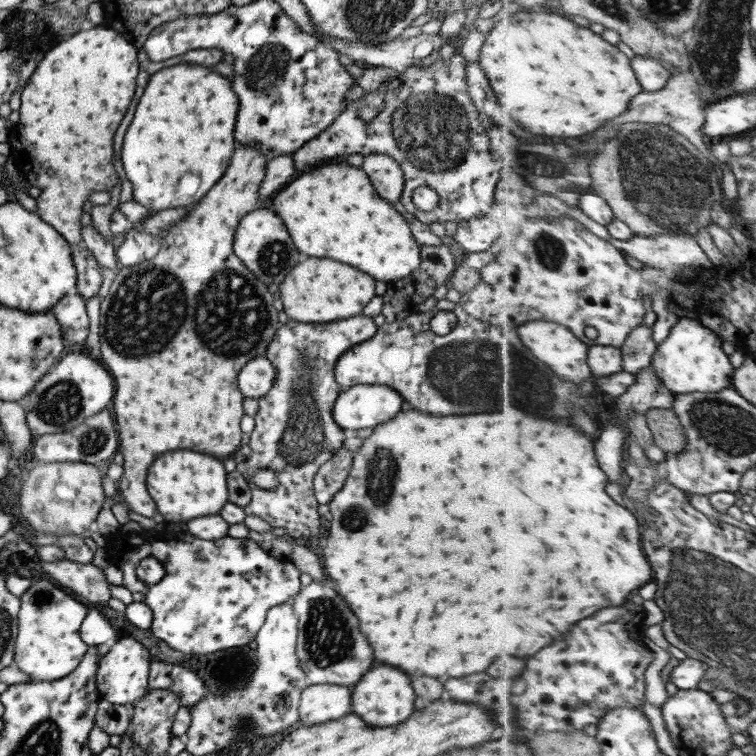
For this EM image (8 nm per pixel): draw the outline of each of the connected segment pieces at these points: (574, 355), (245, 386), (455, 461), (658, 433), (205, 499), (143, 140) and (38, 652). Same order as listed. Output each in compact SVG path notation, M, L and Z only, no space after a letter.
M529 322L520 326L519 336L524 345L529 346L529 350L533 350L533 354L549 368L553 368L561 378L577 384L591 378L593 372L587 366L587 352L590 346L583 339L577 338L568 326L555 324L555 322Z
M252 358L237 372L237 386L245 398L259 398L271 390L275 371L270 360Z
M519 408L467 416L431 416L408 409L381 426L375 425L357 452L352 454L343 486L328 502L329 534L321 550L322 568L337 584L337 594L357 616L359 630L367 638L375 660L395 666L409 676L461 678L485 670L497 656L533 656L555 640L565 640L565 634L569 634L579 620L589 618L603 608L624 605L633 590L655 578L648 555L641 550L643 523L633 511L619 506L605 492L607 484L609 476L597 462L593 438L585 436L573 424L545 420L531 412L525 414L525 410L521 412Z
M652 409L649 410L646 417L654 434L654 440L658 444L657 448L661 448L667 454L679 454L690 446L685 428L672 409Z
M173 450L155 458L147 470L145 486L157 506L157 512L167 522L187 522L197 516L217 514L219 508L227 502L225 470L221 462L189 450Z
M179 63L167 67L165 70L155 72L147 80L147 86L145 86L145 90L143 90L139 102L137 102L133 120L131 120L131 124L125 132L123 146L121 146L121 162L123 162L125 178L131 182L132 200L138 205L144 206L150 213L177 207L189 207L196 203L221 178L225 166L229 164L229 156L233 154L233 124L235 124L235 114L237 114L237 96L233 96L230 81L230 78L225 80L223 76L219 76L218 73L212 71L210 66L204 67L195 63Z
M33 581L18 598L18 628L12 661L31 682L56 681L67 676L79 665L88 649L78 634L88 609L49 581Z

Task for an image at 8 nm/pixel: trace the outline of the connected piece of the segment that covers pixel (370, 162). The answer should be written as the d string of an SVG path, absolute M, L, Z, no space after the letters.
M371 154L362 158L361 170L369 176L377 194L387 200L399 200L403 190L403 173L396 160L385 154Z

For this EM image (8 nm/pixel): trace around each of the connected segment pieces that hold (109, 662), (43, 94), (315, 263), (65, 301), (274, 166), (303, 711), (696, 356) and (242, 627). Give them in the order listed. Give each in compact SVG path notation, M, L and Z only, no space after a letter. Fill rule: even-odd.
M133 638L115 639L106 654L99 659L95 682L101 700L111 704L134 704L147 692L148 650Z
M95 26L89 30L77 31L75 34L69 36L65 40L58 40L54 45L44 49L44 54L37 63L32 74L26 80L20 92L20 105L19 105L19 118L17 122L17 128L13 132L10 144L10 154L6 156L11 160L13 168L17 170L18 174L25 178L31 187L38 188L40 190L39 195L35 198L36 210L34 213L45 224L53 227L71 246L81 244L81 225L79 224L79 217L81 216L81 206L83 202L89 198L89 194L92 192L108 192L117 184L117 178L115 178L115 170L111 166L111 138L113 138L113 132L115 128L119 126L119 120L123 118L123 114L127 112L129 104L131 104L131 98L133 98L133 90L135 90L135 74L137 74L137 60L135 60L135 48L130 44L127 44L120 34L117 34L114 30L107 30L103 26Z
M307 258L303 262L297 262L279 284L279 300L283 304L283 312L291 320L305 324L333 322L339 318L355 316L371 298L373 278L355 270L353 266L345 266L329 258Z
M77 293L74 295L65 294L50 309L55 320L60 324L59 328L64 342L84 344L89 326L85 303L86 300Z
M291 155L277 156L266 161L264 180L258 191L259 201L279 192L293 176L293 168Z
M308 684L300 694L299 720L305 724L316 725L351 713L350 691L345 685Z
M682 317L671 328L667 338L655 348L657 353L652 358L653 368L675 395L692 392L716 393L734 387L736 368L730 355L723 352L723 341L699 318L695 320L691 317Z
M187 530L158 532L142 540L128 536L127 543L113 554L113 562L122 572L121 587L131 593L133 602L145 604L152 613L150 632L169 648L184 655L205 655L249 644L263 625L267 610L281 605L297 595L300 589L299 570L288 559L276 559L248 537L232 538L229 535L214 541L197 538ZM142 558L156 558L165 574L155 584L145 584L136 577L135 567Z

